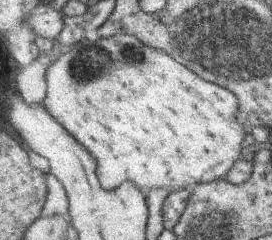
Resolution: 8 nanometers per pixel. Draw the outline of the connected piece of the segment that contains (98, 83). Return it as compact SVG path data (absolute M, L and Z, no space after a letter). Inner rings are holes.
M125 33L107 39L98 37L96 42L84 39L62 52L57 61L48 63L45 109L95 157L95 173L105 191L133 181L143 197L147 197L153 189L166 188L170 194L188 185L215 181L233 169L242 148L249 142L247 127L240 122L240 100L236 94L215 85L214 81L201 79L179 61L160 48L149 47L136 35ZM185 147L193 149L193 159L177 159L177 149L181 155Z

